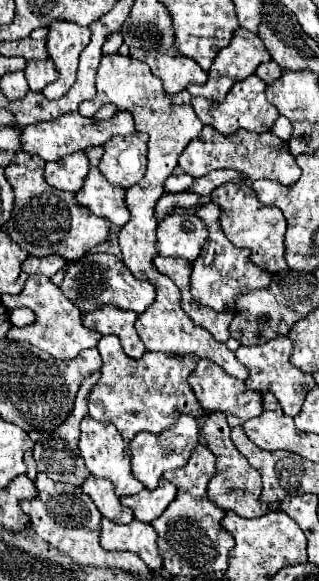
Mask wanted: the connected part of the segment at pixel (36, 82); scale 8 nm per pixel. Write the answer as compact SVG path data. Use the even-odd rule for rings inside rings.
M48 58L48 60L38 60L38 62L28 62L26 68L26 80L28 80L28 86L32 92L42 92L44 86L48 86L50 82L54 82L58 78L58 70L54 66L54 60Z

